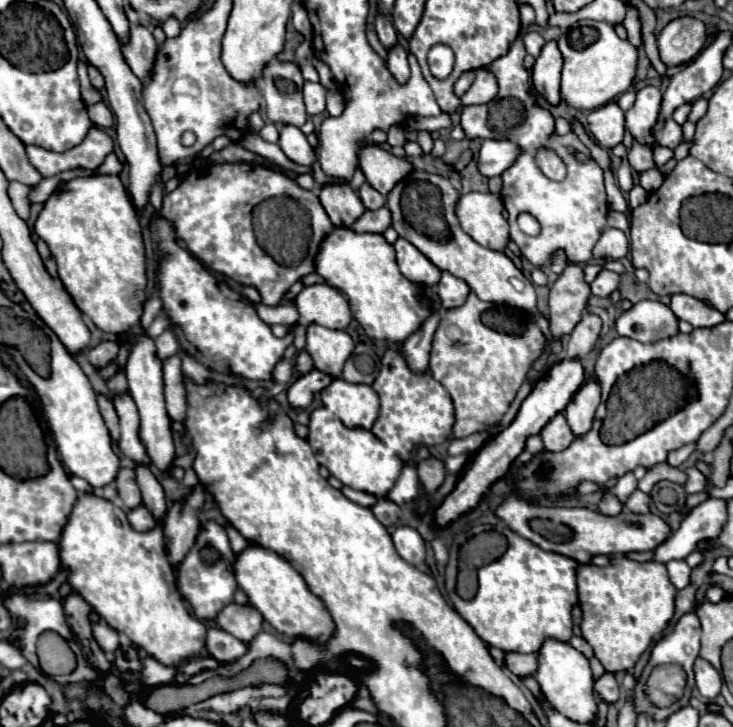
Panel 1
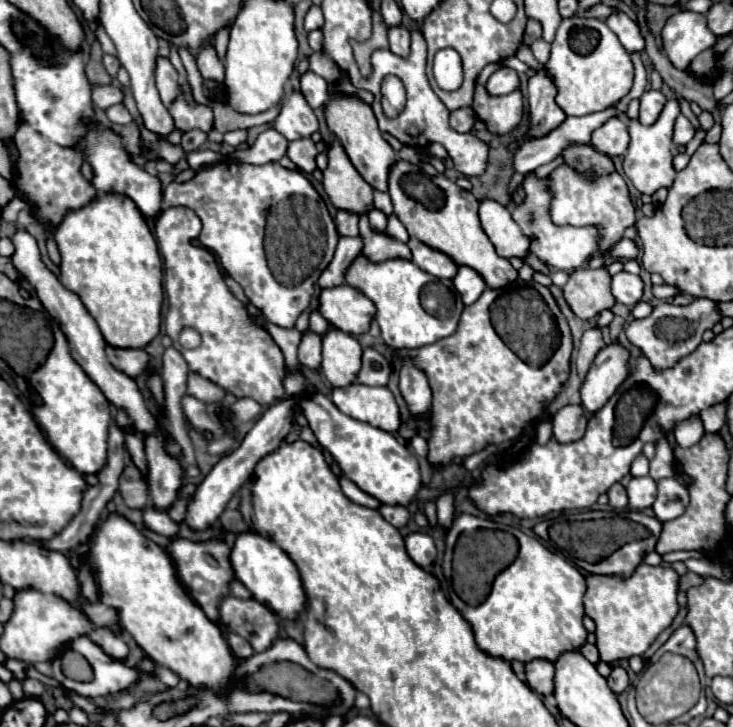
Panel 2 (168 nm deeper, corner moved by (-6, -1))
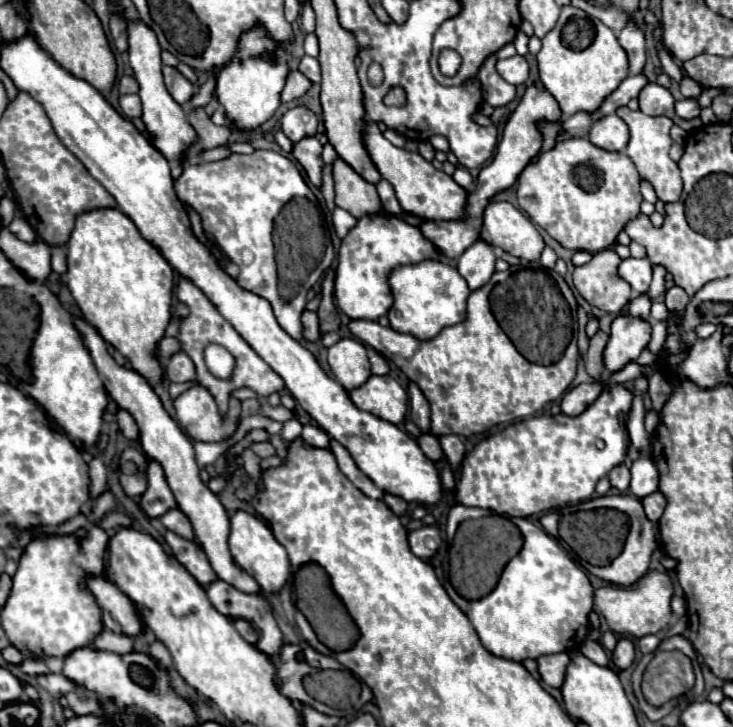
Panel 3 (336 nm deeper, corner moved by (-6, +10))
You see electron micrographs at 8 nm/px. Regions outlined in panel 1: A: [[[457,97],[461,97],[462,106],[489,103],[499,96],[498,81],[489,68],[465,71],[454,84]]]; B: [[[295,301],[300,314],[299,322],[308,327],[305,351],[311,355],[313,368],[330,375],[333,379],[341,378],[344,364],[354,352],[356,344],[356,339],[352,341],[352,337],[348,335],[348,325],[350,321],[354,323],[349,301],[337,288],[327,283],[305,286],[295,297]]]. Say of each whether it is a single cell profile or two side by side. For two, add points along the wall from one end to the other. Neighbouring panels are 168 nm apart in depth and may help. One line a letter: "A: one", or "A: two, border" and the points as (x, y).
A: two, border (476, 70), (471, 85), (461, 97)
B: two, border (307, 326), (311, 322), (316, 322), (323, 326), (347, 330)

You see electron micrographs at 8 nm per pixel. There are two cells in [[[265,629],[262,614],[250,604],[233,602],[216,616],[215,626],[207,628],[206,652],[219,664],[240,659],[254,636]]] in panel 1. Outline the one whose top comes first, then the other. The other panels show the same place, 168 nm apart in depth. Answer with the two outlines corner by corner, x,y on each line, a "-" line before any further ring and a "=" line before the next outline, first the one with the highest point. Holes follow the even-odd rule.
233,602
219,611
215,626
230,633
247,646
253,641
254,636
265,629
265,619
254,606
238,605
=
212,626
207,628
206,652
207,656
213,657
219,664
230,663
240,659
248,651
248,647
230,633

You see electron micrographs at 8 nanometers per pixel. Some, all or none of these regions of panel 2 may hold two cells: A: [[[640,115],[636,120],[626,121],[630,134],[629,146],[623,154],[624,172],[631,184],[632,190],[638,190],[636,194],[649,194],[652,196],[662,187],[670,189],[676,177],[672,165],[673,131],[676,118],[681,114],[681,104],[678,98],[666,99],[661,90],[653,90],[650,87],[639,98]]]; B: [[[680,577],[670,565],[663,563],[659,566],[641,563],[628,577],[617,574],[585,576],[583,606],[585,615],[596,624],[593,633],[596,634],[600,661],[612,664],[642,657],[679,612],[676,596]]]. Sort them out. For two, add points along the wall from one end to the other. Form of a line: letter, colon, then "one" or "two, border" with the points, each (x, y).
A: two, border (667, 100), (659, 116), (652, 123), (644, 125), (637, 121)
B: one

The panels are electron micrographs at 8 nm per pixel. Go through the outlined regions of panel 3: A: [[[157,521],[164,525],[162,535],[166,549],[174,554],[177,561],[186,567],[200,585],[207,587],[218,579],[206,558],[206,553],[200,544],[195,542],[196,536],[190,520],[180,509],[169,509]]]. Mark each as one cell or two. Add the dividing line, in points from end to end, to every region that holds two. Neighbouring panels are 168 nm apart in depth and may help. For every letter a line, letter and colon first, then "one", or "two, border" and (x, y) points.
A: two, border (164, 530), (172, 530), (179, 536), (194, 542)

